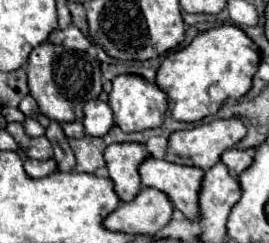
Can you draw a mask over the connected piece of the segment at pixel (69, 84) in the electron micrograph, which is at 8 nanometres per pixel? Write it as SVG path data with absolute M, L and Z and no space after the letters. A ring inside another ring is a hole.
M44 42L30 52L26 72L28 90L36 100L40 114L56 122L80 122L84 118L84 104L98 98L102 92L100 62L86 52L66 50L64 46L56 46L52 42Z

